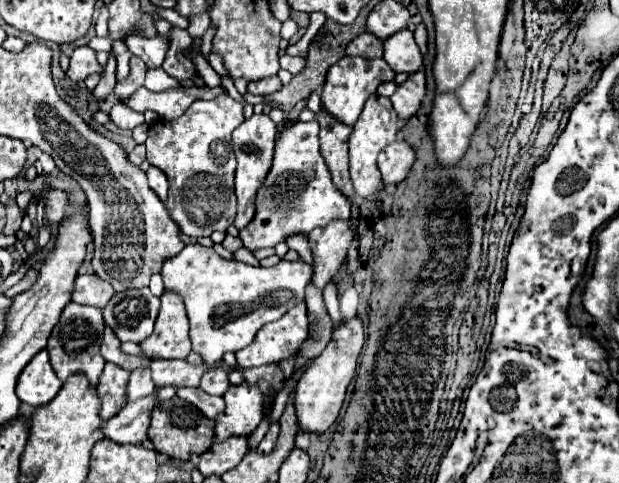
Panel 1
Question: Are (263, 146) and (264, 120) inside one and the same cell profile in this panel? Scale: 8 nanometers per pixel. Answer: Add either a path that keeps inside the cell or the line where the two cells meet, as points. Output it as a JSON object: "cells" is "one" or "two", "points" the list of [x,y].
{"cells":"one","points":[[266,133]]}

